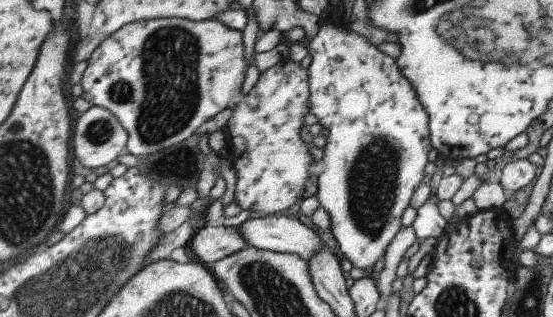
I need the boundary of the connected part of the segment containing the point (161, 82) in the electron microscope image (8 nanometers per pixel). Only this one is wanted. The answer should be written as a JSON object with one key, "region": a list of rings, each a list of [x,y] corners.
{"region":[[[178,17],[139,20],[125,24],[120,30],[117,30],[115,33],[109,35],[107,39],[104,39],[93,50],[88,62],[87,69],[85,69],[85,73],[83,73],[83,79],[80,81],[81,89],[83,89],[82,96],[85,97],[87,101],[90,101],[93,106],[104,107],[113,112],[113,115],[117,116],[119,123],[128,133],[126,151],[135,156],[155,153],[160,149],[165,149],[166,147],[171,147],[171,145],[185,141],[185,139],[197,131],[200,125],[213,119],[219,111],[233,106],[242,96],[241,84],[243,80],[245,80],[246,71],[249,66],[248,57],[245,55],[244,35],[242,30],[229,27],[226,23],[214,18],[197,21]]]}

